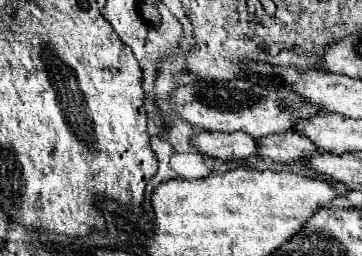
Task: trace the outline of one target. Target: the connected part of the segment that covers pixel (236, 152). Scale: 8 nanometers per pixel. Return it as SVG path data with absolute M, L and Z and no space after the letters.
M195 133L193 145L197 151L217 159L247 159L257 155L257 141L247 133Z

